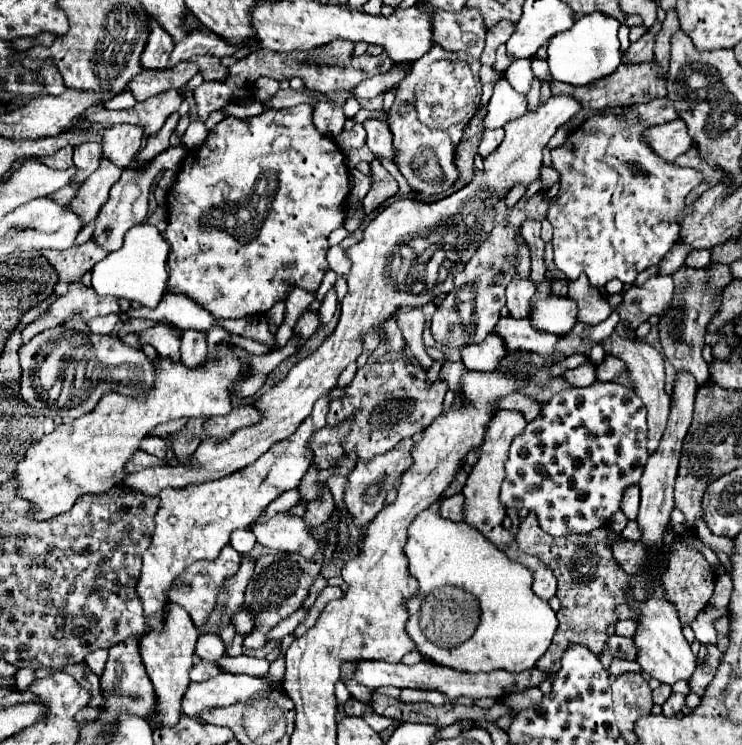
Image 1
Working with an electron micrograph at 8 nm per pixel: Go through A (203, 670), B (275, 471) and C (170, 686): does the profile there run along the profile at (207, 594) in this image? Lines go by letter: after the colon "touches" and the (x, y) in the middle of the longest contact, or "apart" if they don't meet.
A: apart
B: touches (191, 565)
C: touches (188, 614)

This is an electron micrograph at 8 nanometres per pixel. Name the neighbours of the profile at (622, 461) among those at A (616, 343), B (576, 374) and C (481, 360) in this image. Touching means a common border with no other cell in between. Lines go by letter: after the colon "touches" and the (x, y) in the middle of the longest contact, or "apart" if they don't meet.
A: touches (646, 417)
B: touches (583, 386)
C: apart

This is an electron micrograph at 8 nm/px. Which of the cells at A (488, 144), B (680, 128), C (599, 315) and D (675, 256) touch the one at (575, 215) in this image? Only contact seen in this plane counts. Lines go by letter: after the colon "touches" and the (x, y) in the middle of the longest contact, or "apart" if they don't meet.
A: apart
B: touches (654, 148)
C: touches (587, 280)
D: touches (669, 251)

